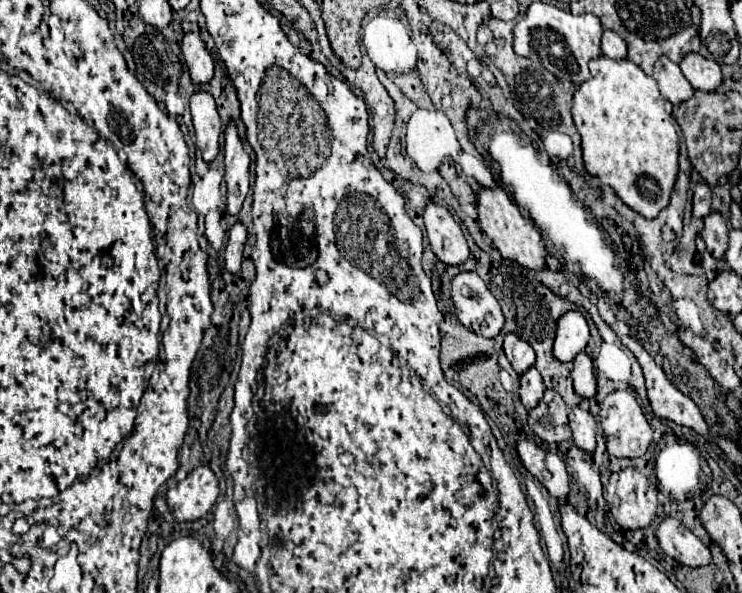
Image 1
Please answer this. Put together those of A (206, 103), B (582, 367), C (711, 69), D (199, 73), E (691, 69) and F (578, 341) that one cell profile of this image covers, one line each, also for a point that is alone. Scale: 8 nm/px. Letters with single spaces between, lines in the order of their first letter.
A
B
C E
D
F

